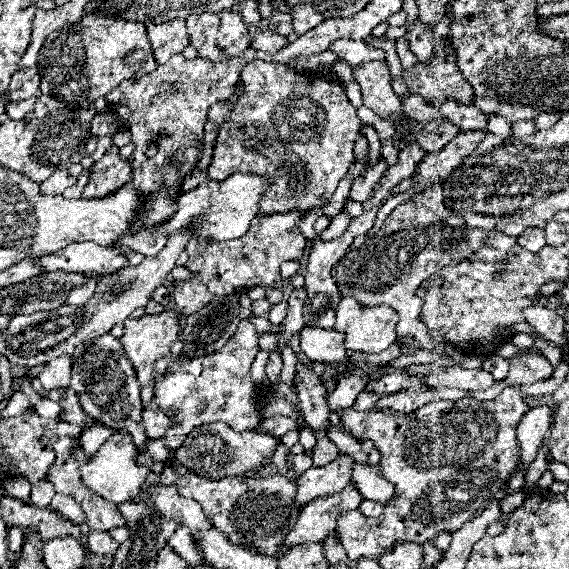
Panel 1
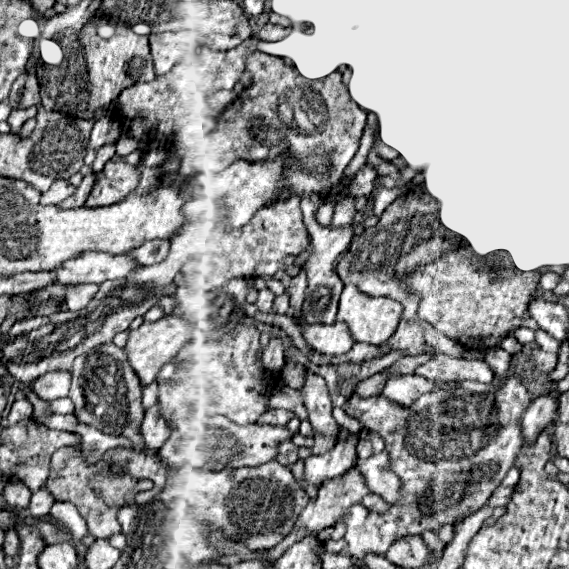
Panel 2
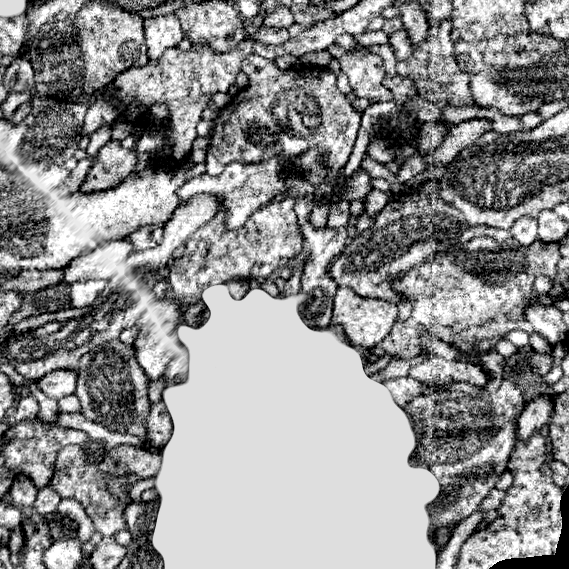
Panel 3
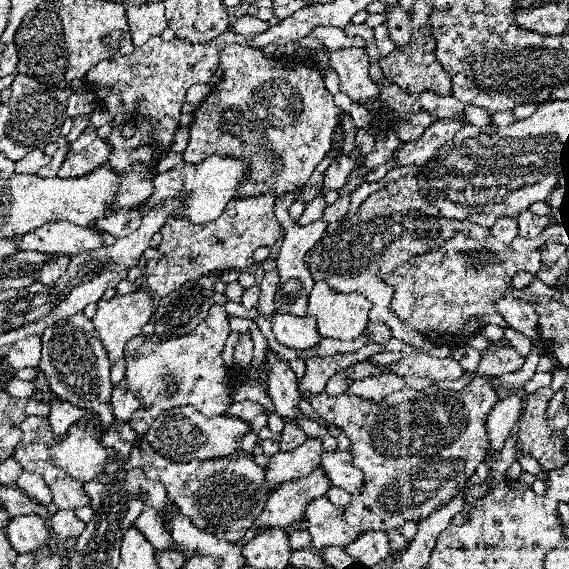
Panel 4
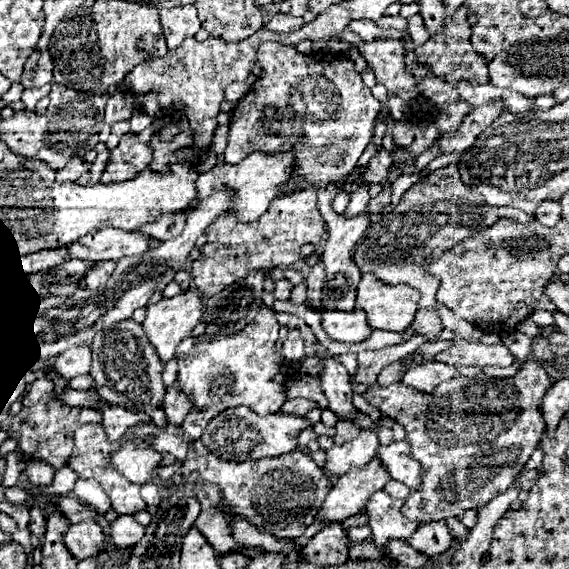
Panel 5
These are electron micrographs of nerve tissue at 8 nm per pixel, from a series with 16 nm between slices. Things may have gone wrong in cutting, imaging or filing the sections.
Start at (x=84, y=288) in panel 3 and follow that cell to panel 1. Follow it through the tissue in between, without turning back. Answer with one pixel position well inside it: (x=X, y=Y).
(x=81, y=296)

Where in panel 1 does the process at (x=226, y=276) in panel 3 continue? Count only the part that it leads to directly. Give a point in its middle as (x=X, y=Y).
(x=222, y=267)

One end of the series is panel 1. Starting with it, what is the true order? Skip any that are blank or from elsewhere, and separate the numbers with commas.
1, 4, 5, 2, 3

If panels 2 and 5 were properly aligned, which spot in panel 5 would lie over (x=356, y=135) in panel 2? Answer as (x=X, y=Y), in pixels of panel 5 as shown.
(x=370, y=123)

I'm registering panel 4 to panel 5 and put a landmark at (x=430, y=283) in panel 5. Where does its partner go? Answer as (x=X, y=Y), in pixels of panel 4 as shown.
(x=384, y=294)

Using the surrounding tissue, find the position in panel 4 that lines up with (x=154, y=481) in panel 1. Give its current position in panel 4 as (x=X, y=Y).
(x=121, y=462)

